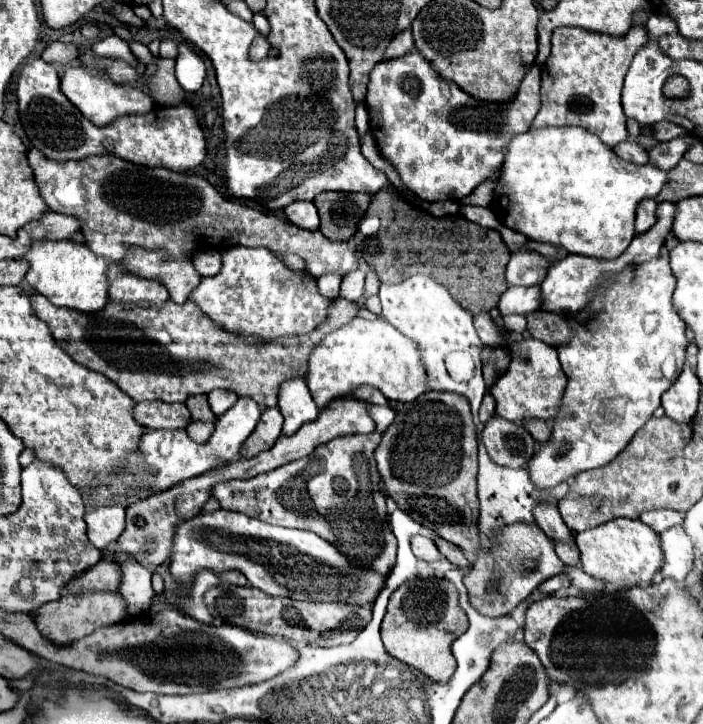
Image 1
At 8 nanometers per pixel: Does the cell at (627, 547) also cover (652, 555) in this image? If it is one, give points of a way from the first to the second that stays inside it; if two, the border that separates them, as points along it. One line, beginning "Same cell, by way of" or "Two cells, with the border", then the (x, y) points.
Same cell, by way of (640, 556)

